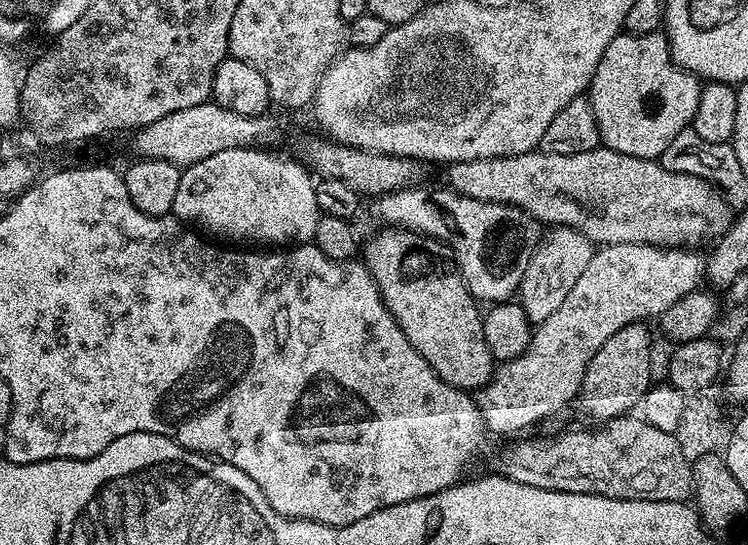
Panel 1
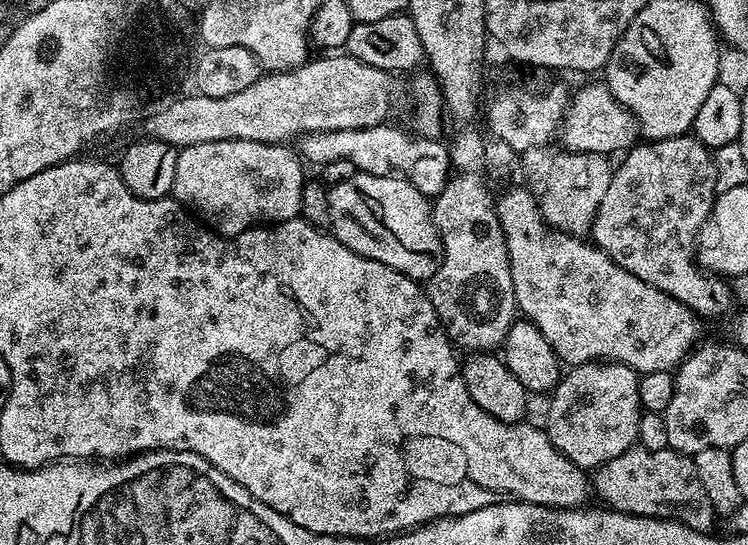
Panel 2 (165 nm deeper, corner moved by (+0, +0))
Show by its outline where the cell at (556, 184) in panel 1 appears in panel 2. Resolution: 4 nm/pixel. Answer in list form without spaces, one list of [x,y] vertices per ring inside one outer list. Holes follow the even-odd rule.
[[[385,122],[358,130],[311,132],[309,136],[299,137],[298,152],[309,165],[312,163],[323,166],[339,160],[354,162],[357,172],[405,180],[423,196],[436,197],[446,186],[452,172],[452,159],[448,153],[447,143],[440,138],[418,136],[411,131],[403,132],[402,129],[391,128],[390,125],[391,123]]]

